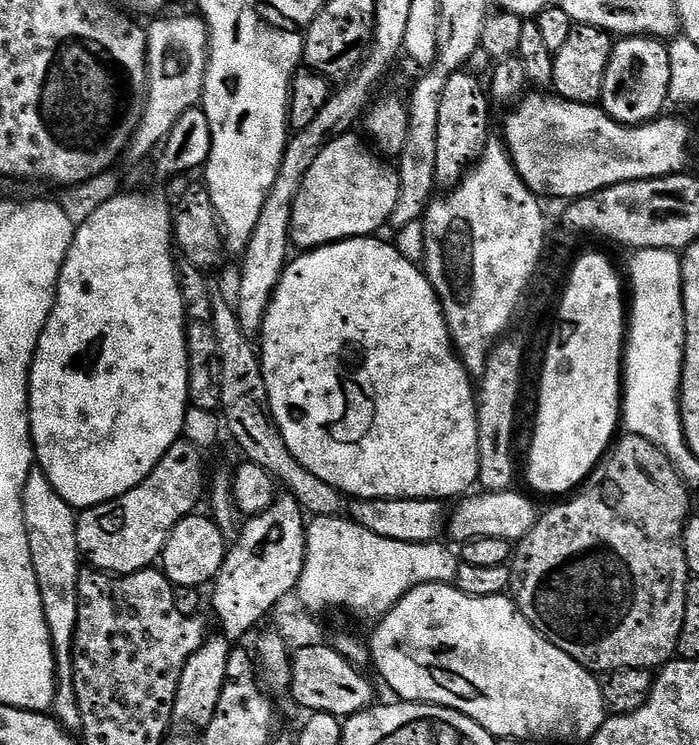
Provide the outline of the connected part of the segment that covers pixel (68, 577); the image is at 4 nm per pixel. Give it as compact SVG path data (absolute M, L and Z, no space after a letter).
M39 466L33 467L32 473L26 478L22 510L30 542L30 558L34 562L34 574L38 578L38 590L42 594L42 610L46 614L52 639L52 653L56 659L56 696L52 699L54 716L65 729L79 729L80 707L76 701L72 677L72 643L76 637L80 605L78 582L82 571L82 557L78 550L76 533L77 513L59 496L54 486L50 486L46 474Z

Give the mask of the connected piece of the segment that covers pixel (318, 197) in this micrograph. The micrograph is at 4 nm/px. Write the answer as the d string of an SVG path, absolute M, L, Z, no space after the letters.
M356 134L339 136L328 143L328 147L322 150L322 154L318 154L318 158L314 158L314 166L310 166L292 204L290 240L295 247L297 244L297 249L311 250L321 248L324 244L337 244L339 240L350 240L354 236L372 236L379 233L376 231L383 224L387 225L391 221L394 206L400 197L400 173L395 167L387 168L384 165L387 163L379 155L369 151L365 141L361 140Z

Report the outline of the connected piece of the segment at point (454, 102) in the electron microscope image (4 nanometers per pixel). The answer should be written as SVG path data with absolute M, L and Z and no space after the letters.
M468 70L452 73L443 81L439 89L440 105L436 108L436 149L438 162L436 163L437 185L455 186L464 179L466 173L484 155L484 149L489 147L488 140L488 104L490 96L480 85L476 76L471 76Z

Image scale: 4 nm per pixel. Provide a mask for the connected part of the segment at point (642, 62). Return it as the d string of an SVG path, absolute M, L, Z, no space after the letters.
M642 36L620 38L612 45L612 57L604 75L602 107L620 124L639 126L665 111L670 86L670 58L659 39Z

